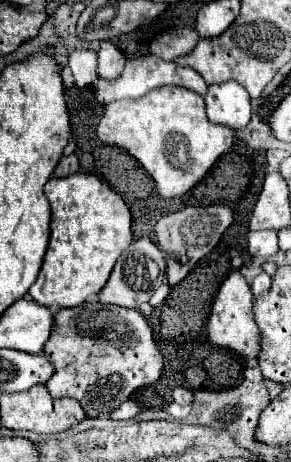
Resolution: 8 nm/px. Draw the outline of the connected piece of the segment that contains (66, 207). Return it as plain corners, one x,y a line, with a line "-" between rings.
76,172
66,178
50,178
44,194
52,208
52,234
42,270
30,286
30,294
34,302
46,308
54,306
52,310
74,308
106,286
118,256
132,242
132,216
122,196
94,174

